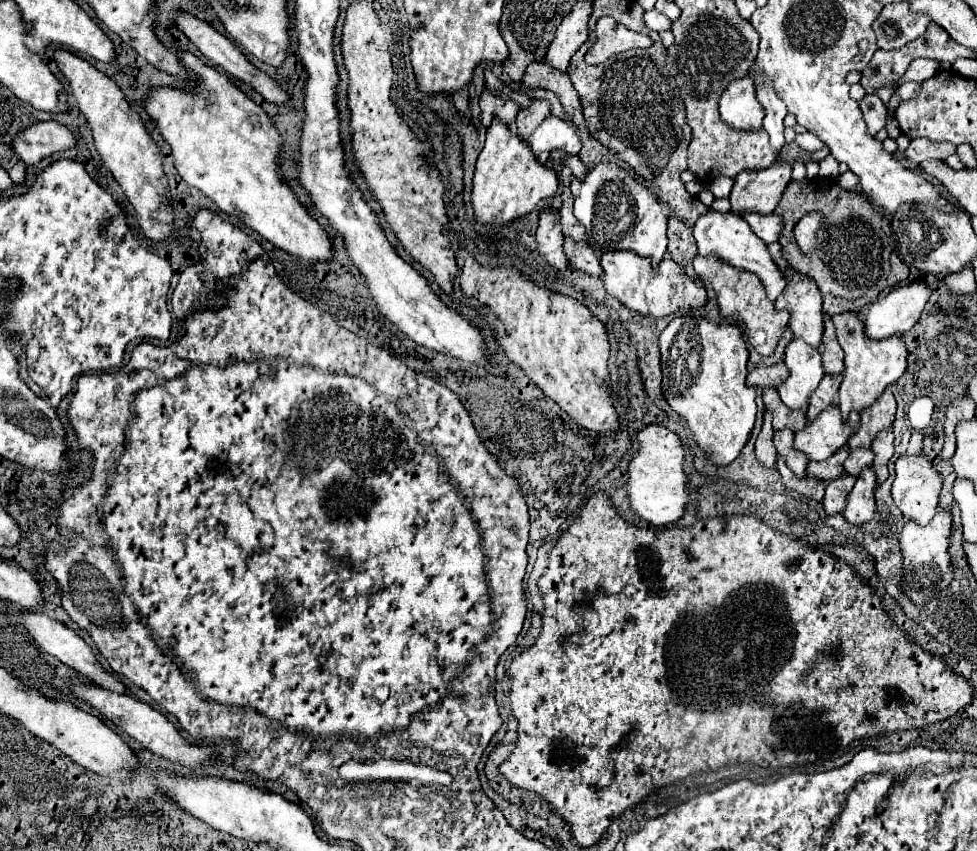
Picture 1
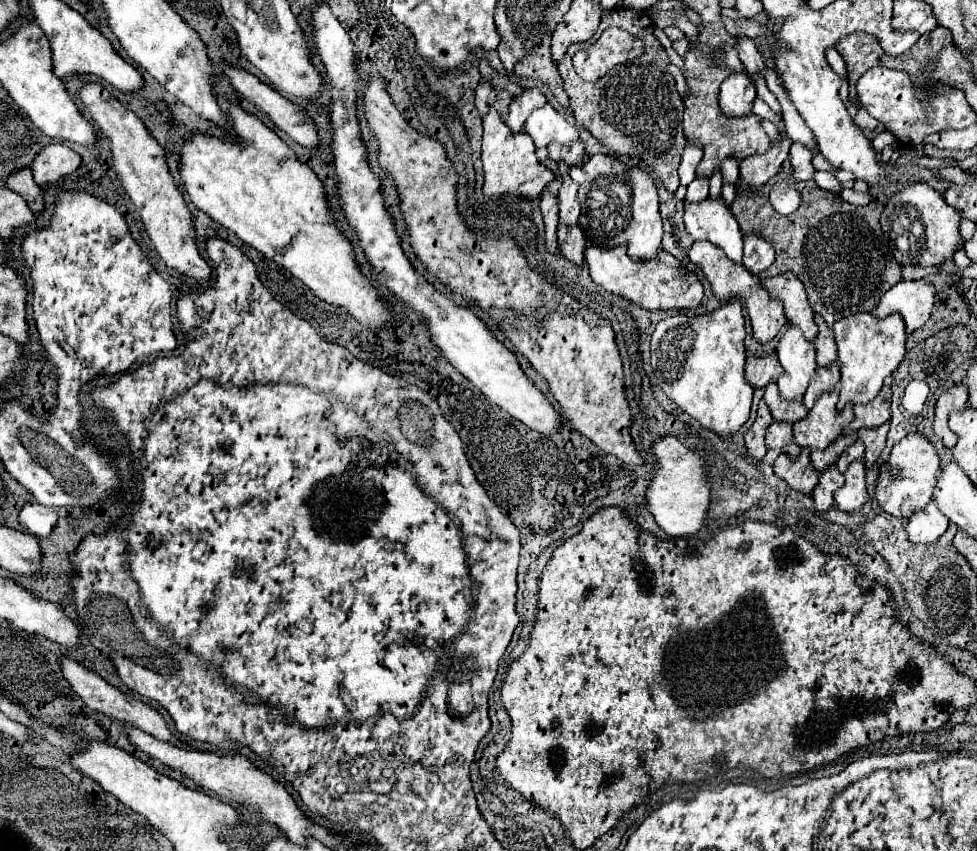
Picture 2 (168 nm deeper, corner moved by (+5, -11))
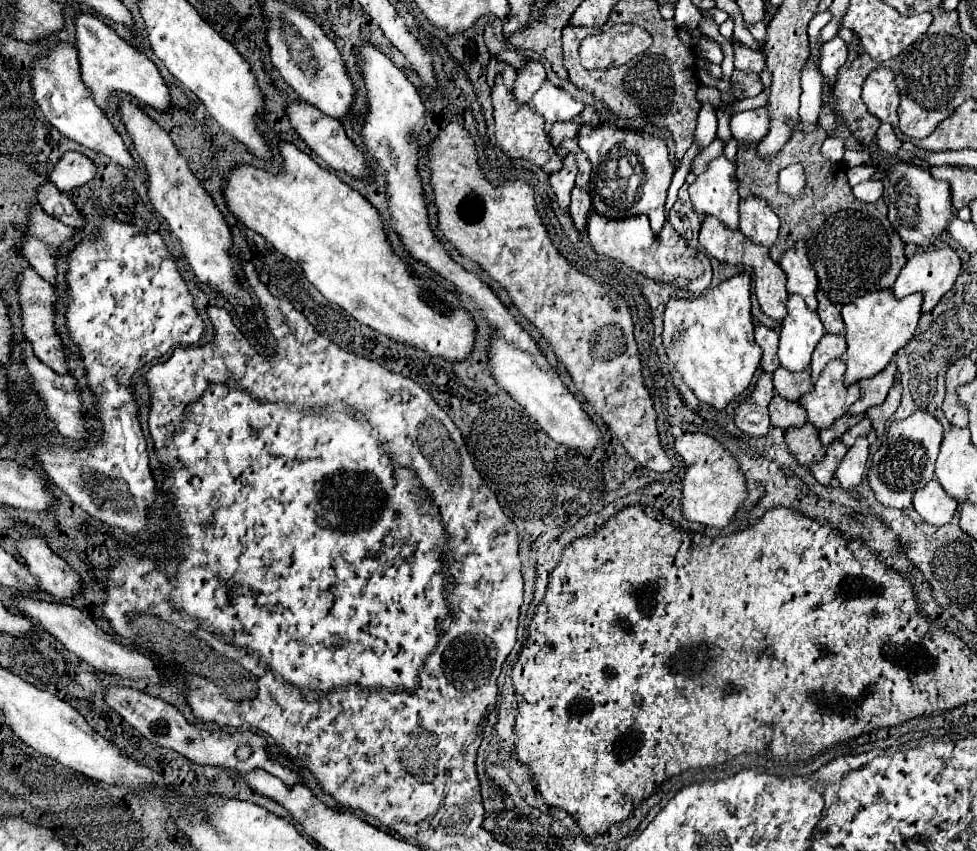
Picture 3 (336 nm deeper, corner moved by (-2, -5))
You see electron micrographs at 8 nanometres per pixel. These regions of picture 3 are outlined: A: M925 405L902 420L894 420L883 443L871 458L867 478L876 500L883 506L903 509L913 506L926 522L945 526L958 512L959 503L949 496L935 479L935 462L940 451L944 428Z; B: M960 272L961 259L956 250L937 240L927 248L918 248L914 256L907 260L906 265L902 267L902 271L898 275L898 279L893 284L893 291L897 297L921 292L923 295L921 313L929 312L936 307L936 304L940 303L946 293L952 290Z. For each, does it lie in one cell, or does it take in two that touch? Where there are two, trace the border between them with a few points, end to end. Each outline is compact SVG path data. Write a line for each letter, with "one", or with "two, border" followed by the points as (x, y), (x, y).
A: two, border (934, 479), (930, 479), (912, 496), (913, 505)
B: one

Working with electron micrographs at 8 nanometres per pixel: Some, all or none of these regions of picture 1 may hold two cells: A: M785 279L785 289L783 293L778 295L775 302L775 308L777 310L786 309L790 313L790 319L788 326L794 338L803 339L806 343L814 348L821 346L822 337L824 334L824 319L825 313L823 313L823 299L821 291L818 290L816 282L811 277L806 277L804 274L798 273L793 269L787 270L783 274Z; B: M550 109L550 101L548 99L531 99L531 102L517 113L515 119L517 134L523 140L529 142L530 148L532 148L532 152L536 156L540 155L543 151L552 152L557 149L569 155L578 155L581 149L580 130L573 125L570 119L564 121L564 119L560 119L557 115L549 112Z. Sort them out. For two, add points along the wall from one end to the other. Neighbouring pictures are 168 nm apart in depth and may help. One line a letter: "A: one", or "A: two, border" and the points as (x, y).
A: one
B: two, border (549, 112), (533, 129), (529, 141)

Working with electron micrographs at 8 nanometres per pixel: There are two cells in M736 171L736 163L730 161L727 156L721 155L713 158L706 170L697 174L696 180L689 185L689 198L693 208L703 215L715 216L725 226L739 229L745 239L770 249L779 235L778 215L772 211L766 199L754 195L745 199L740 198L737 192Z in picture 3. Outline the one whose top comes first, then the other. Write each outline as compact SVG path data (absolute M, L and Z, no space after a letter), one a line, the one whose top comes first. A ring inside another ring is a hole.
M727 156L713 158L706 170L689 185L693 208L703 215L715 216L729 228L739 229L740 215L736 163Z
M748 196L739 201L738 212L739 230L745 239L770 249L778 239L780 221L767 200Z

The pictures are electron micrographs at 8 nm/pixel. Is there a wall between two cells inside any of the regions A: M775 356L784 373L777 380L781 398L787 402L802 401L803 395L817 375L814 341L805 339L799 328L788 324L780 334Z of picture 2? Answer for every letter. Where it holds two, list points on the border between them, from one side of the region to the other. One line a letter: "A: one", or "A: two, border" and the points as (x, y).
A: one

